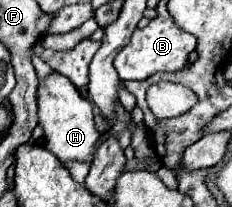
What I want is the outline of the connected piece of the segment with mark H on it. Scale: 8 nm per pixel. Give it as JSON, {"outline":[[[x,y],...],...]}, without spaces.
{"outline":[[[52,72],[38,86],[38,120],[44,126],[44,140],[46,148],[54,152],[62,162],[78,160],[84,164],[94,162],[94,154],[98,150],[100,132],[94,122],[92,104],[80,96],[76,86],[62,74]]]}

